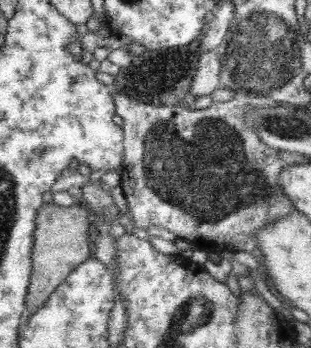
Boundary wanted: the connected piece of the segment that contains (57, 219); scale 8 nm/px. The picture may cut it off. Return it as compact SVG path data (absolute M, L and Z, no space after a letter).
M82 202L71 206L58 206L53 203L42 203L36 217L34 230L34 248L32 248L32 272L30 286L26 295L25 307L30 315L36 314L48 297L63 280L85 260L90 259L90 221L87 206Z

